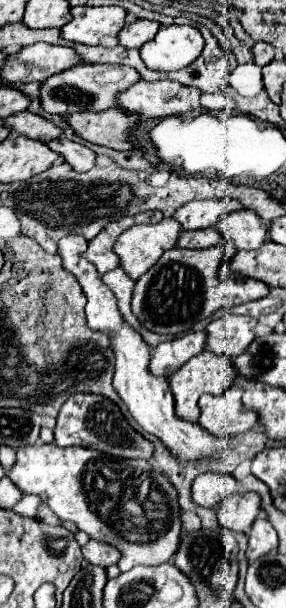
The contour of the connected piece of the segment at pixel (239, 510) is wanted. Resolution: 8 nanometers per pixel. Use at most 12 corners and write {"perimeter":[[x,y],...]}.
{"perimeter":[[256,492],[220,502],[218,522],[248,532],[262,510]]}

